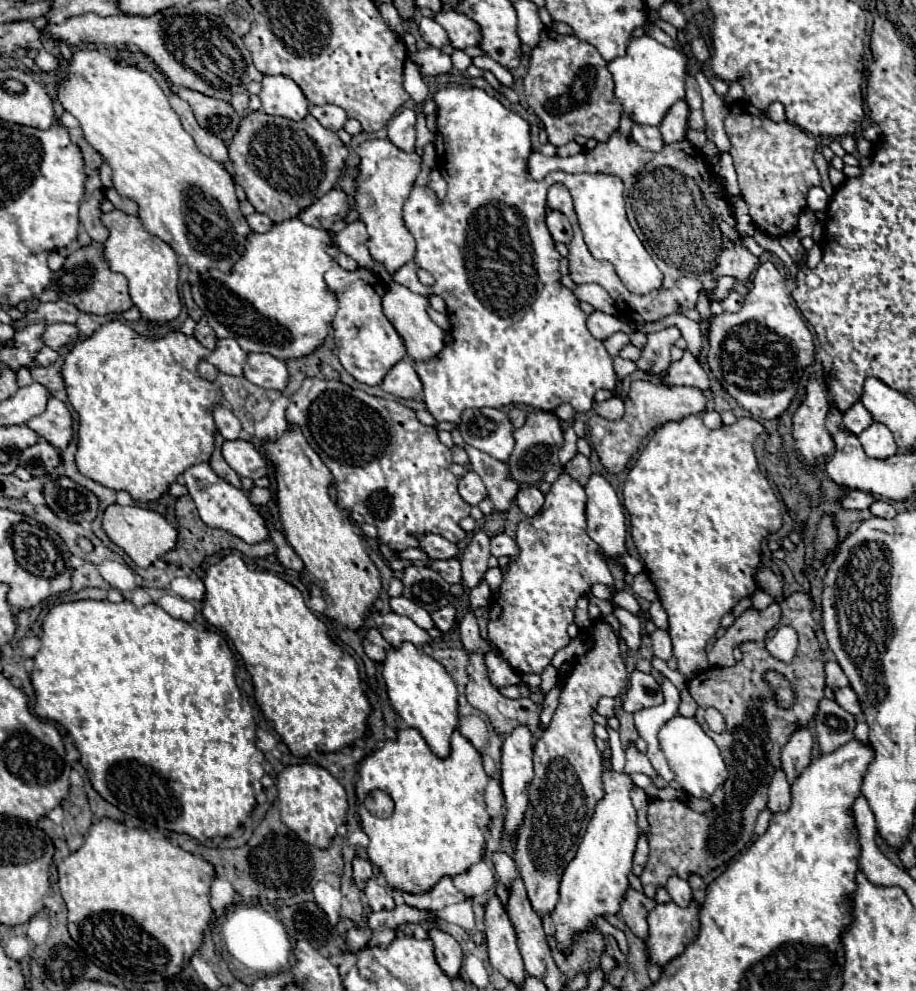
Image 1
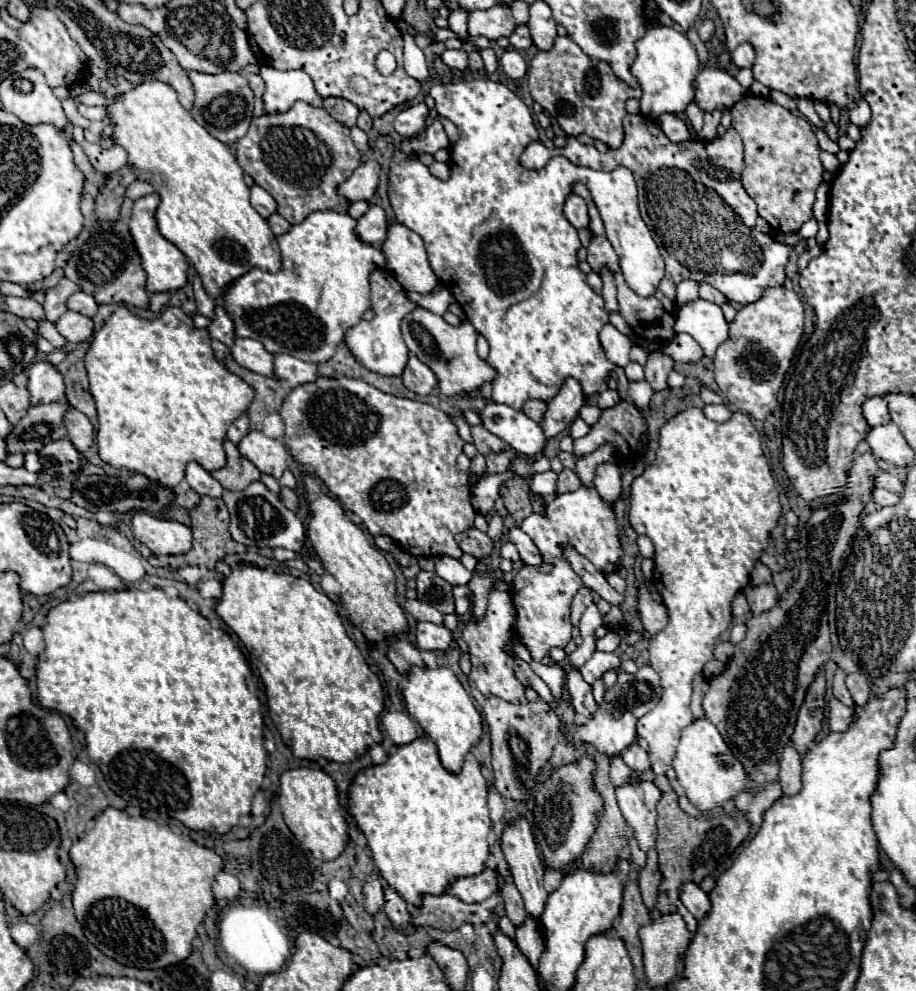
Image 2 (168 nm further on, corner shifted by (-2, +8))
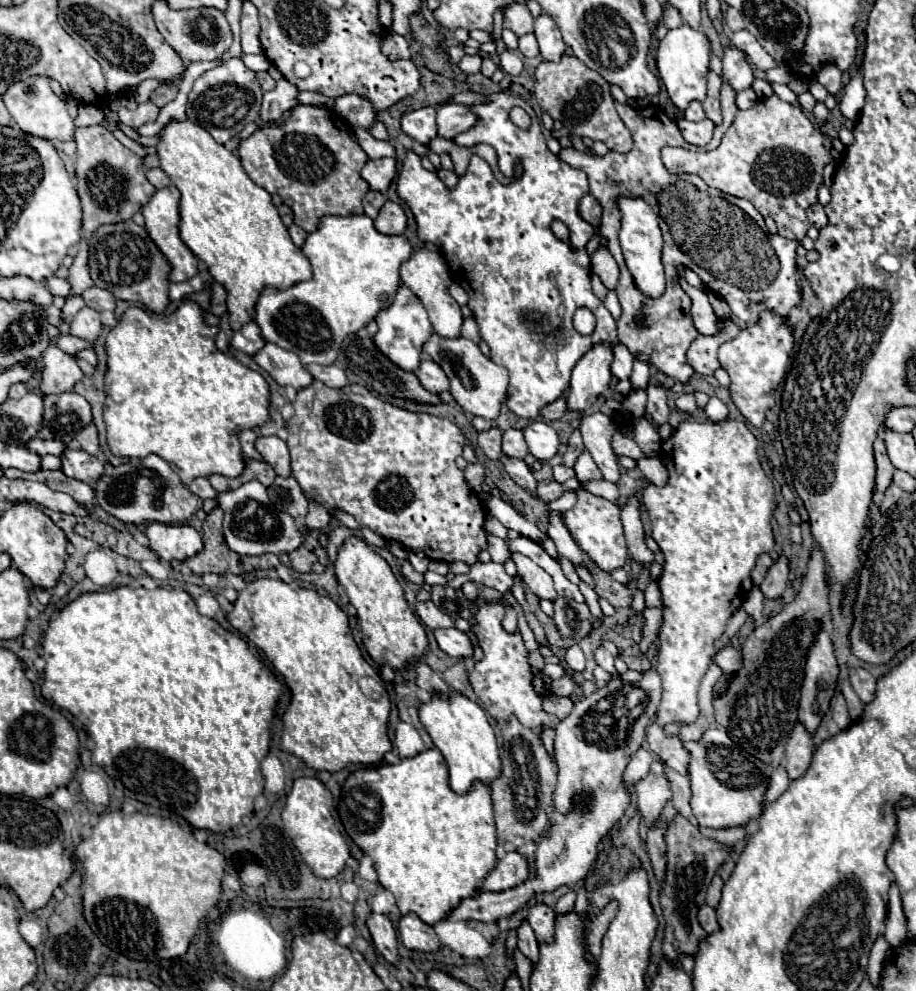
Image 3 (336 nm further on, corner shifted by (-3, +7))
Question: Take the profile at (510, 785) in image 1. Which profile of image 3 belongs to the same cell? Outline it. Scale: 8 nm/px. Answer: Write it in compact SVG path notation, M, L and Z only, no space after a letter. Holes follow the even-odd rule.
M533 904L529 908L529 924L539 942L551 942L555 932L555 912L547 904Z

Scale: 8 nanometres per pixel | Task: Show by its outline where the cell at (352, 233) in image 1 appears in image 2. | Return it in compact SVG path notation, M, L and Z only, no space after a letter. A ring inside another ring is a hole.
M372 205L368 213L358 219L358 225L356 225L358 237L372 245L378 245L378 243L382 245L386 239L386 231L388 231L388 217L384 209L376 205Z

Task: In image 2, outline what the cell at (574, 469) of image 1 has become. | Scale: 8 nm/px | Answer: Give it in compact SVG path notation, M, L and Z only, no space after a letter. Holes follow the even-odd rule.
M562 469L562 473L558 475L558 485L556 485L556 495L568 493L568 491L576 491L580 487L580 479L574 471L570 469Z

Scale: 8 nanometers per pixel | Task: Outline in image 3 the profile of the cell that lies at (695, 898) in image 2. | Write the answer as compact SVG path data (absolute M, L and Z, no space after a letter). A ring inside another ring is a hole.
M703 904L703 906L701 906L701 910L697 912L697 920L701 922L701 926L703 926L703 930L705 930L705 932L715 932L715 930L719 930L715 910L713 910L711 906L707 906L707 904Z

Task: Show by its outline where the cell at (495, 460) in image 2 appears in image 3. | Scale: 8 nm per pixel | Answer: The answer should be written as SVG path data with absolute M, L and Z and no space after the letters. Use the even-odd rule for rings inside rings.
M511 428L511 430L507 430L505 434L503 434L503 454L501 456L507 456L507 458L525 458L525 454L527 454L527 444L525 444L525 440L523 440L523 434L521 434L521 430L515 430L515 428Z

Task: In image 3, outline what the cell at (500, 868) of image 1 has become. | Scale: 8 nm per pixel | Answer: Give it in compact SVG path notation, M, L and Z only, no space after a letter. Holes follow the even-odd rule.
M523 920L517 928L517 936L519 936L519 944L517 948L535 964L537 962L537 956L539 956L539 944L537 944L537 938L529 926L527 920Z

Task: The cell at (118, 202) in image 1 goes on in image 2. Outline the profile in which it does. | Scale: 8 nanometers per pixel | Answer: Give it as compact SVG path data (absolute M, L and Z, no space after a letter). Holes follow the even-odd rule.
M134 181L134 183L128 187L126 197L132 199L132 201L136 201L136 199L140 199L140 197L144 197L144 195L150 195L150 193L154 193L154 187L152 187L148 181Z

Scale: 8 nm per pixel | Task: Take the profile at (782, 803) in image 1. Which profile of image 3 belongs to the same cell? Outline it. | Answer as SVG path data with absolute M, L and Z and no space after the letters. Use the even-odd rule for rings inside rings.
M797 724L789 736L787 748L785 748L785 770L789 774L789 780L801 778L811 764L811 754L813 754L813 742L811 736L805 732L801 724Z

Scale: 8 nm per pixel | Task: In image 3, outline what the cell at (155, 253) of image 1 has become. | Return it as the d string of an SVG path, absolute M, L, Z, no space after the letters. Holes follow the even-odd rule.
M175 186L157 190L151 198L149 204L145 204L141 208L141 214L145 216L145 228L149 230L149 236L153 238L155 246L161 250L161 254L165 254L165 260L169 262L169 282L185 282L189 278L193 278L197 274L197 258L193 256L193 252L181 242L179 238L179 190Z

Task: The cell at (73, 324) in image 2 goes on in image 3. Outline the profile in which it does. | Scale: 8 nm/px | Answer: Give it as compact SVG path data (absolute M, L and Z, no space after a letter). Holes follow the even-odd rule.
M81 308L71 322L71 334L81 340L95 342L95 338L101 334L99 312L91 310L91 308Z

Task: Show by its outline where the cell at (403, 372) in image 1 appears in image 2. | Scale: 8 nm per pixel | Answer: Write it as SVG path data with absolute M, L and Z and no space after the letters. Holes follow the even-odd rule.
M410 355L410 361L404 369L402 381L416 395L430 395L432 389L438 385L434 371L426 363L422 363L416 355Z

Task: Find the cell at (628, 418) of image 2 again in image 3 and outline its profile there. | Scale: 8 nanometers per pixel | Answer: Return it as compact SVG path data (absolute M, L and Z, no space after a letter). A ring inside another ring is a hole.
M583 450L581 456L577 458L577 462L575 462L575 474L577 474L579 482L599 478L599 468L593 464L593 458L591 458L589 450Z

